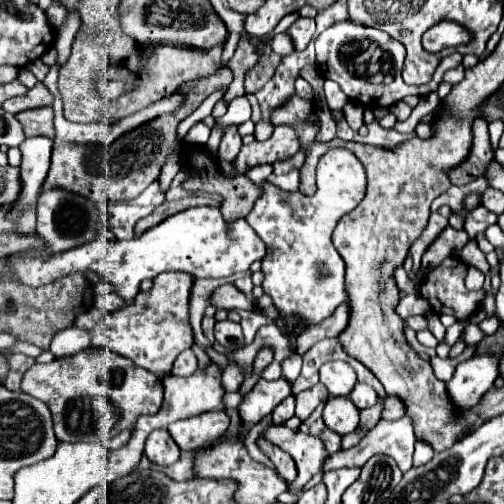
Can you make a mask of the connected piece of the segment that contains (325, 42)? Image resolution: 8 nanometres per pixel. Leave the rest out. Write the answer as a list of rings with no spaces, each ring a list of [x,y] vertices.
[[[350,20],[338,22],[324,30],[316,38],[316,58],[322,74],[330,80],[334,80],[342,92],[362,106],[376,106],[376,108],[390,108],[392,104],[400,102],[404,96],[410,94],[430,94],[438,88],[442,82],[442,76],[446,70],[458,66],[462,60],[460,56],[452,54],[442,58],[440,66],[436,68],[434,80],[426,86],[408,86],[402,79],[402,67],[406,56],[406,50],[398,40],[390,38],[388,34],[382,34],[382,30],[374,30],[368,26],[358,26]]]

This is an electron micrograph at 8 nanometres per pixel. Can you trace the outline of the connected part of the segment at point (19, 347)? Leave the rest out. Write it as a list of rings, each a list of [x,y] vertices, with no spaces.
[[[18,342],[18,344],[14,344],[14,346],[12,346],[12,350],[4,352],[4,356],[16,354],[16,352],[22,352],[22,354],[26,354],[26,356],[32,356],[32,358],[36,358],[36,356],[38,356],[42,350],[40,350],[38,346],[34,346],[34,344],[24,344],[24,342]]]

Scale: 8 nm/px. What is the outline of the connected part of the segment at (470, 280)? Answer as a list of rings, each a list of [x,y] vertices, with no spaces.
[[[470,266],[468,276],[466,276],[466,286],[468,286],[468,290],[480,290],[484,286],[484,274]]]

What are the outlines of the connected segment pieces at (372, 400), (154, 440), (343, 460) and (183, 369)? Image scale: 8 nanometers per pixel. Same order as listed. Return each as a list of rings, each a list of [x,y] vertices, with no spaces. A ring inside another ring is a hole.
[[[356,384],[352,394],[350,394],[350,400],[354,402],[354,406],[358,410],[364,410],[364,408],[370,408],[370,406],[374,406],[378,402],[378,394],[368,384]]]
[[[154,430],[146,440],[144,454],[148,456],[150,462],[160,466],[174,464],[180,458],[180,450],[178,446],[174,446],[174,440],[170,438],[168,430]]]
[[[404,416],[398,420],[380,420],[358,446],[332,454],[330,462],[326,464],[326,472],[342,466],[364,466],[376,454],[394,458],[400,470],[406,472],[412,468],[414,442],[412,418]]]
[[[184,350],[184,352],[176,358],[176,362],[174,362],[174,366],[172,366],[172,374],[174,374],[174,376],[190,376],[190,374],[194,374],[196,368],[198,368],[198,364],[196,364],[194,352],[192,352],[192,350]]]

